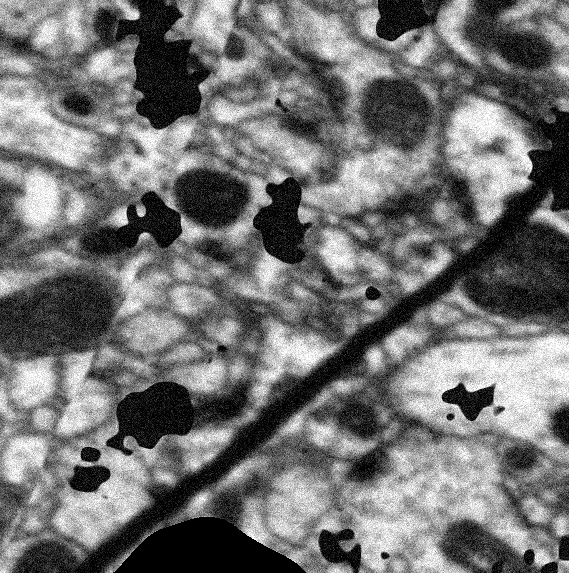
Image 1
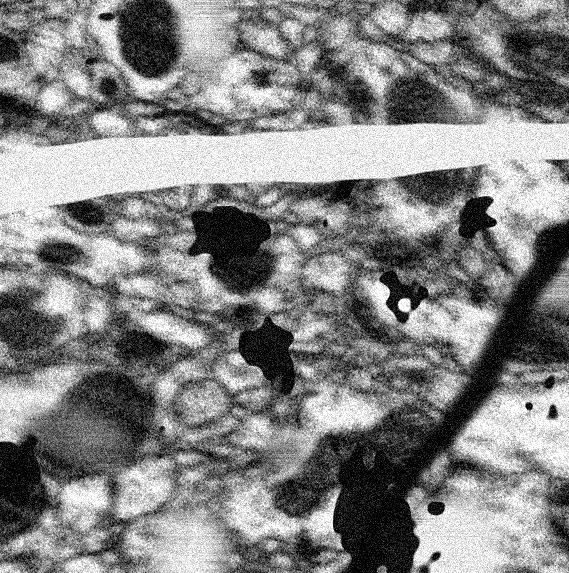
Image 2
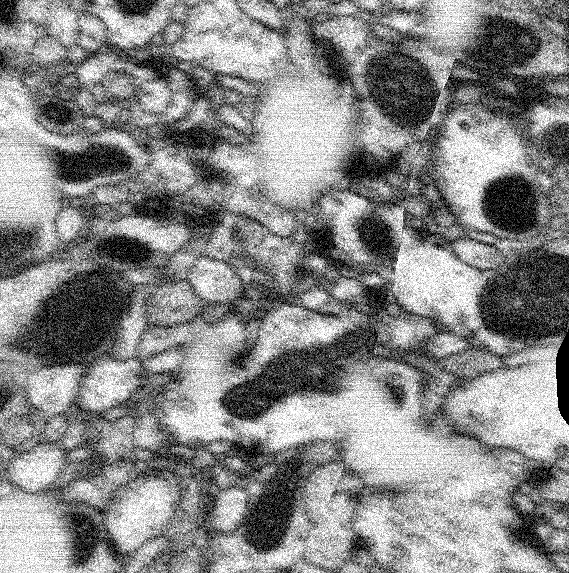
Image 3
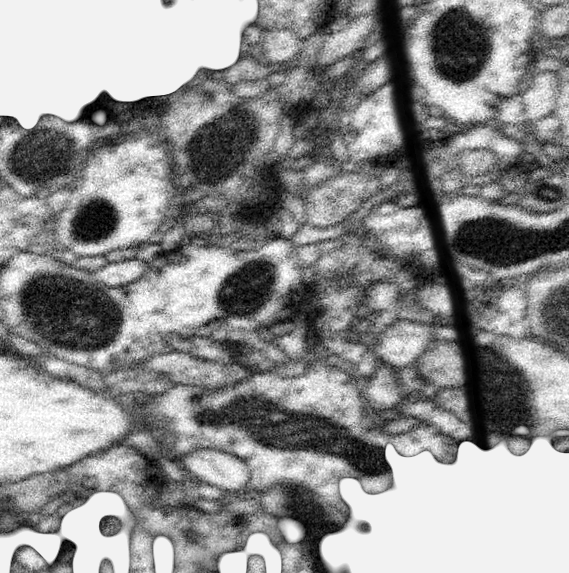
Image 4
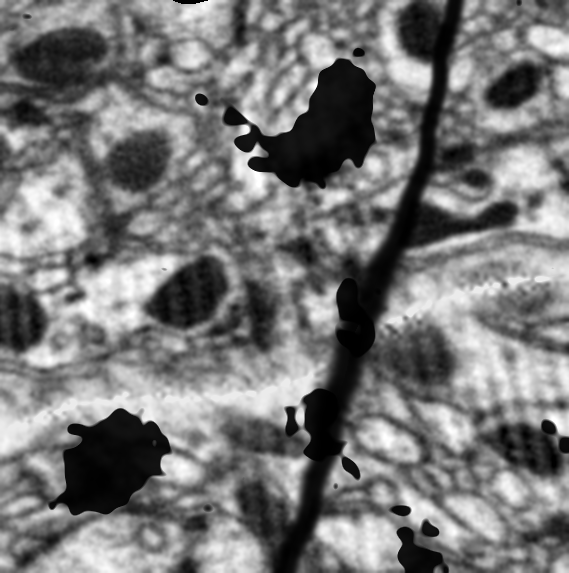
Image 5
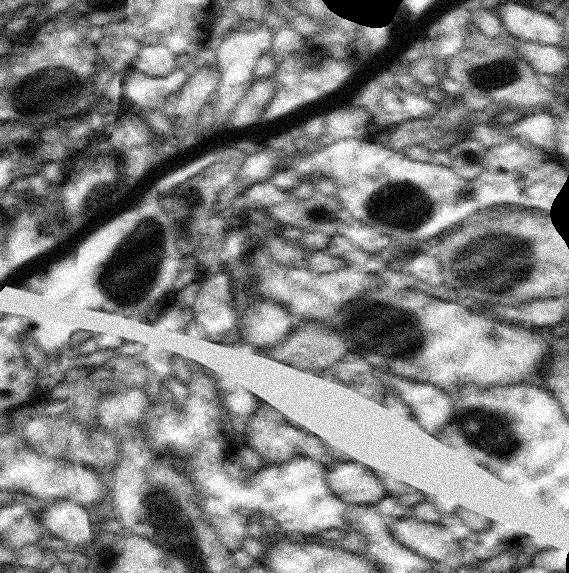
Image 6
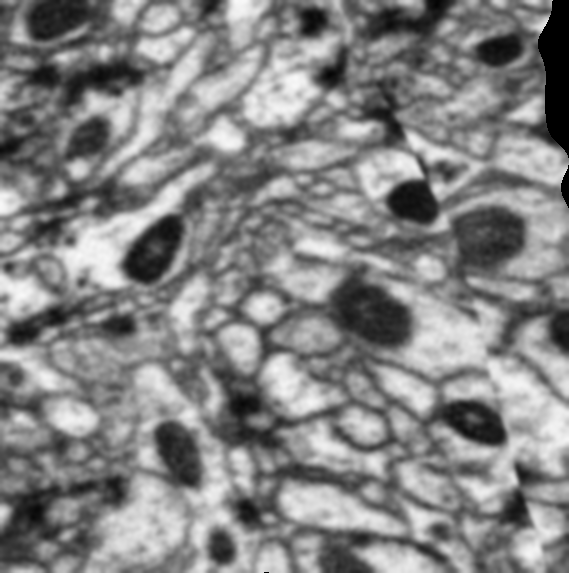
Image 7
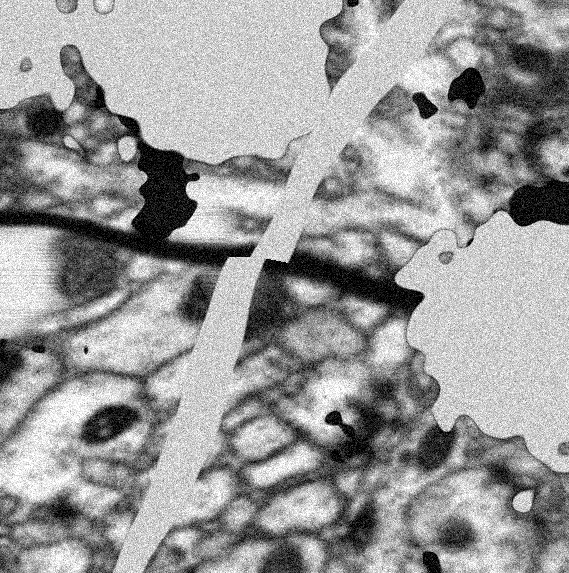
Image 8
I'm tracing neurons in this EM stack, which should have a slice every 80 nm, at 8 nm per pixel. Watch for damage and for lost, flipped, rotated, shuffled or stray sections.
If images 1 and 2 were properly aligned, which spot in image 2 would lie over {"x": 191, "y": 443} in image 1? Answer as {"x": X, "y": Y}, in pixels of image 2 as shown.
{"x": 241, "y": 507}

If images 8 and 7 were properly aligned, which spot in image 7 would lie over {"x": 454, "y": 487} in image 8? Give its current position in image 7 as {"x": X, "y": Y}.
{"x": 153, "y": 486}

